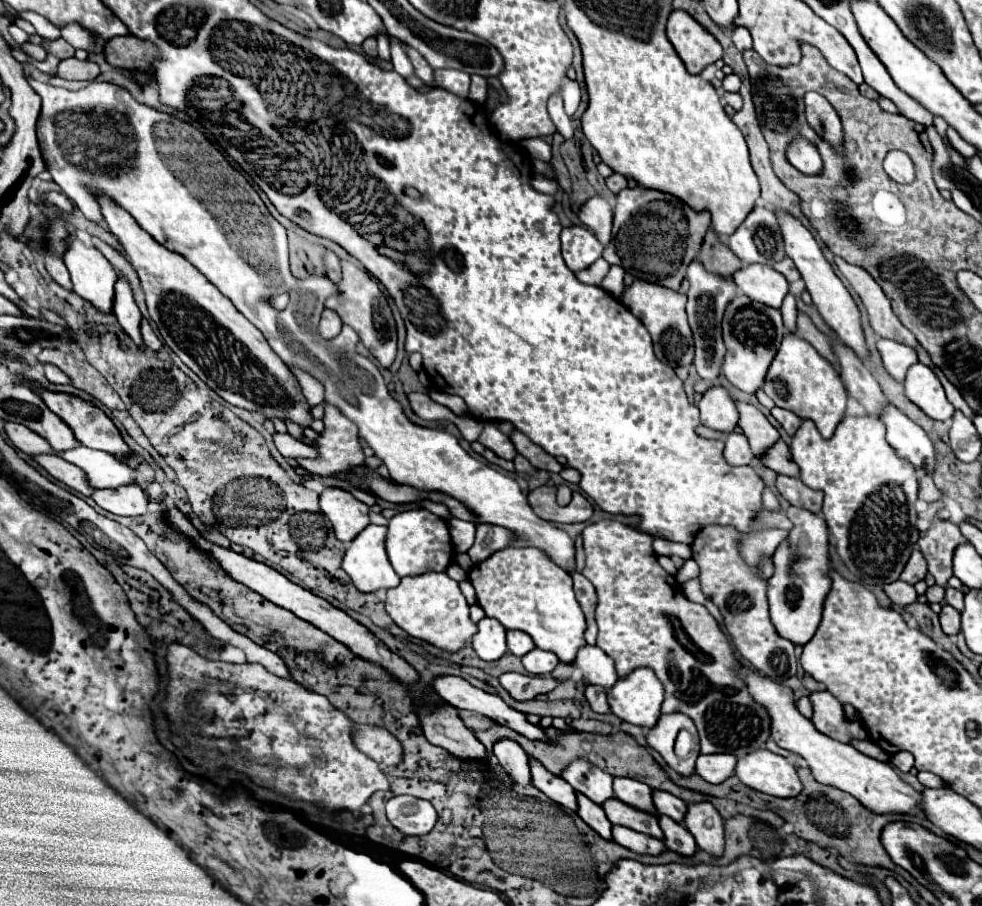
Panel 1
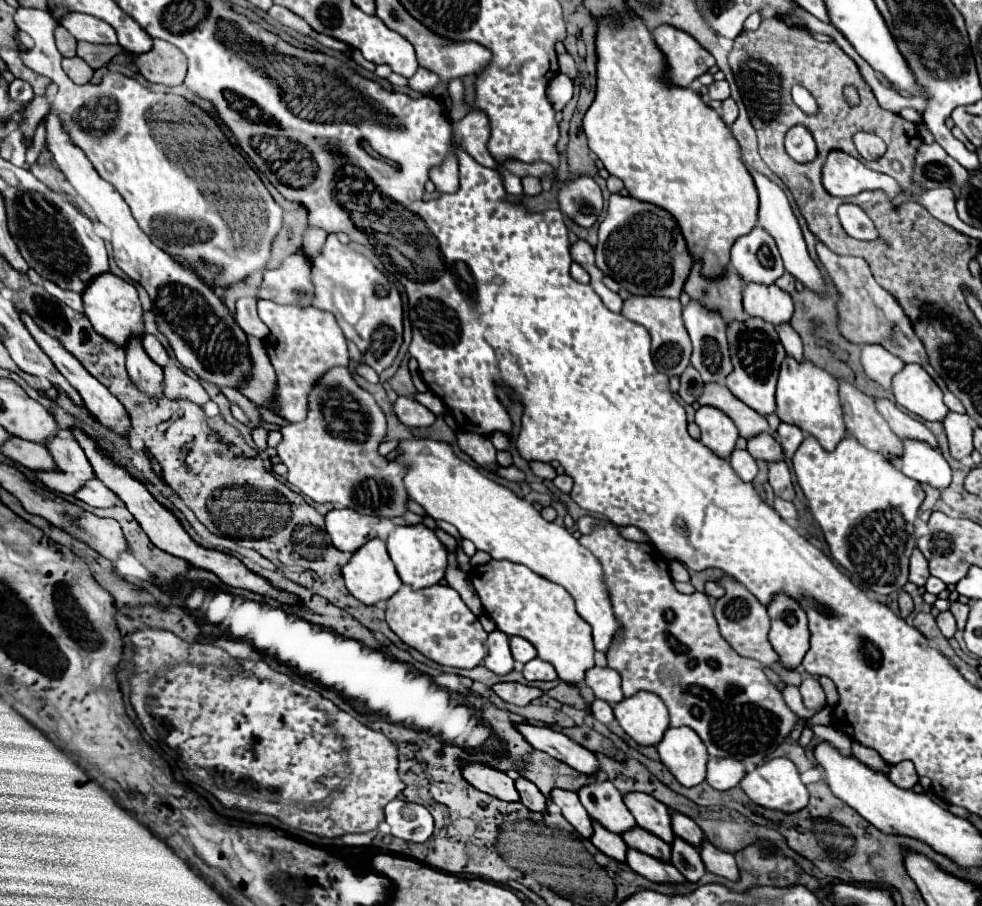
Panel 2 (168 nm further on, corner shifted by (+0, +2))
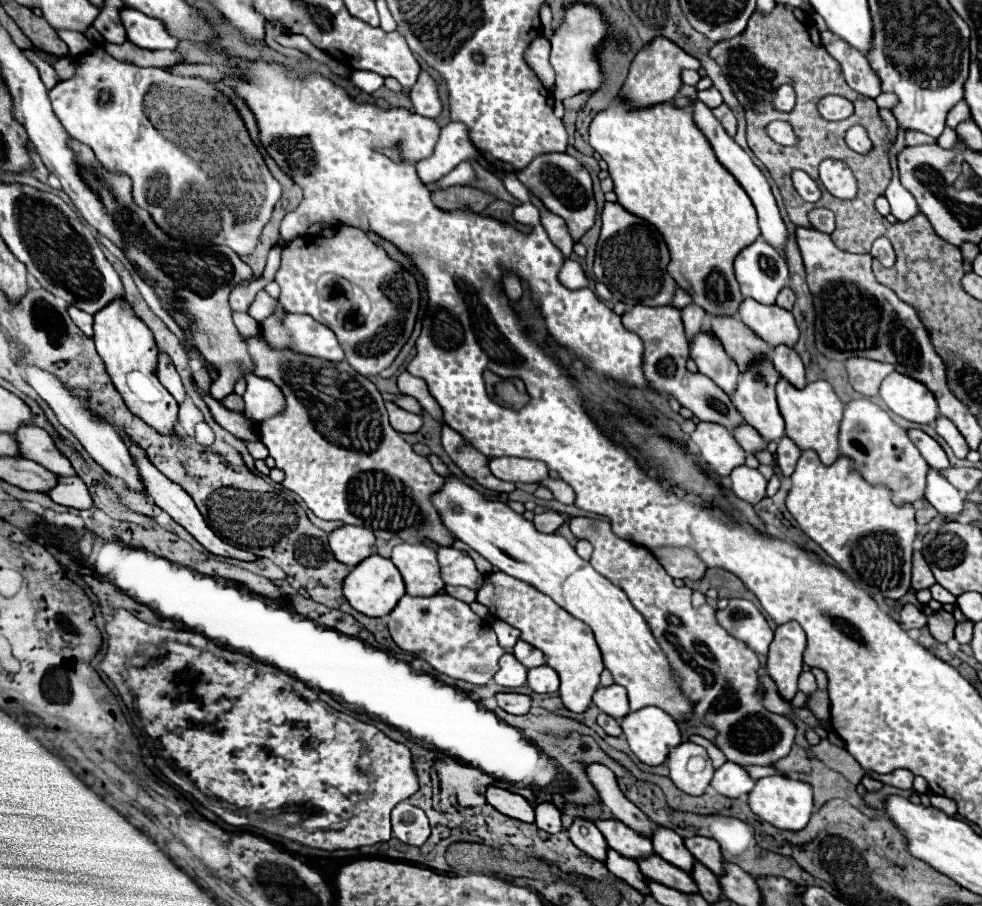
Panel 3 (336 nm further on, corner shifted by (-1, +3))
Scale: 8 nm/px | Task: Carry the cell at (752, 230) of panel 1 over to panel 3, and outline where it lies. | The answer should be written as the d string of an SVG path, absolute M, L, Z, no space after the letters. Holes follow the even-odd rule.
M759 238L735 258L735 276L745 298L775 304L777 294L787 286L789 270L783 254Z

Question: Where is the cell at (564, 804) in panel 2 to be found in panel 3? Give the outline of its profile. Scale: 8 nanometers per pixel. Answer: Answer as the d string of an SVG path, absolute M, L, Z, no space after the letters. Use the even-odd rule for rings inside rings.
M577 818L573 822L573 826L569 828L569 838L571 838L571 842L581 852L585 852L593 860L599 860L599 862L605 864L609 846L607 846L607 840L603 838L603 834L599 832L599 828L593 822L583 820L583 818Z

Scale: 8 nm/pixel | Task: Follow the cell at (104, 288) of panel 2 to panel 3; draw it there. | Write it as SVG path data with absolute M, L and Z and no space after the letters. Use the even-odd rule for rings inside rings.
M119 300L117 304L103 308L95 316L95 346L97 352L105 364L105 370L113 382L113 386L120 392L125 406L129 412L137 418L141 418L145 424L149 424L153 430L157 430L163 436L179 440L177 436L177 402L169 392L163 388L157 377L157 346L153 340L151 330L133 314L131 306L125 300Z

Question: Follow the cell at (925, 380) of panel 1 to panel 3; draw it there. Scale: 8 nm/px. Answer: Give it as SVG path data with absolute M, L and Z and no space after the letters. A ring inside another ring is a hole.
M899 372L883 380L879 396L889 410L915 424L933 424L939 414L935 396L923 384L917 384L917 380L909 380L909 376L901 376Z

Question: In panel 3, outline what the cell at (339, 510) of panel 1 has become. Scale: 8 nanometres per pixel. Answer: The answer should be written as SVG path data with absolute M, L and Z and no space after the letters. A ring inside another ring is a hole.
M343 526L329 534L329 544L335 560L347 566L357 566L365 558L377 554L373 532L357 526Z

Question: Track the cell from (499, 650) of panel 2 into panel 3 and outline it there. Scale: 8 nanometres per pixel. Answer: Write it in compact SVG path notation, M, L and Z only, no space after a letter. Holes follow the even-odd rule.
M505 654L501 658L499 666L501 668L499 668L497 676L493 678L495 684L509 688L509 690L515 690L515 688L521 688L527 684L527 668L523 664L519 664L519 660L513 654Z

